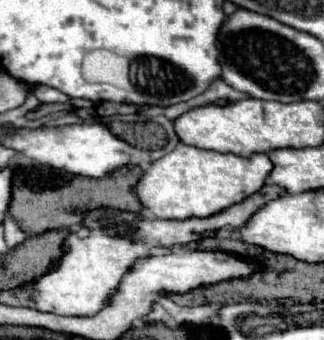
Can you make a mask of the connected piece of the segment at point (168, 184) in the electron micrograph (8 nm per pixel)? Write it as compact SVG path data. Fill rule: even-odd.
M179 142L175 150L151 162L137 184L133 186L135 196L139 198L143 210L157 218L169 220L185 220L191 216L211 216L245 196L255 194L263 184L273 164L265 154L253 156L237 156L237 154L221 154L213 150L201 150L195 146L187 146Z

